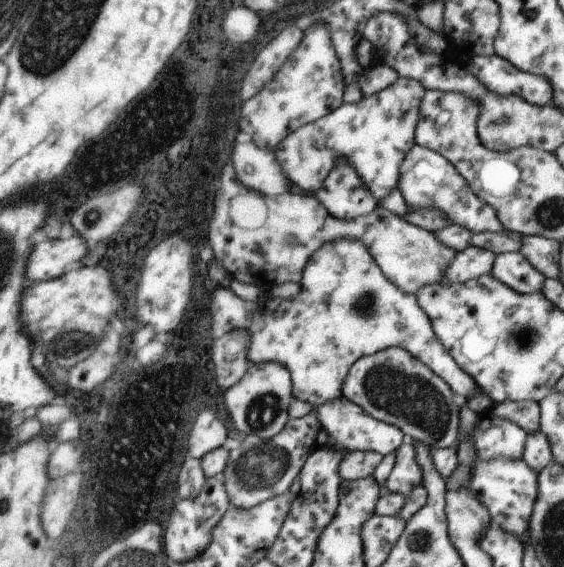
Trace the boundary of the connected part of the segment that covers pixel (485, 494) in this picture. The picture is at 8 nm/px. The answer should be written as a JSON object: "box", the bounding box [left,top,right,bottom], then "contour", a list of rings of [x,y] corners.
{"box":[466,457,538,541],"contour":[[[494,457],[490,461],[478,459],[470,467],[470,481],[466,491],[486,507],[494,525],[502,527],[504,533],[524,541],[528,533],[532,507],[536,501],[538,491],[536,481],[538,481],[536,471],[532,471],[532,467],[528,467],[528,463],[524,463],[522,459],[508,459],[508,457]]]}

